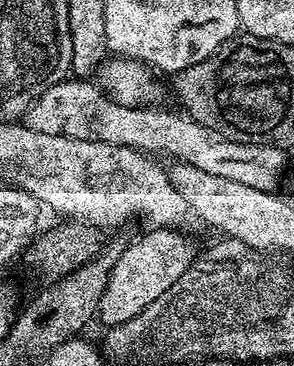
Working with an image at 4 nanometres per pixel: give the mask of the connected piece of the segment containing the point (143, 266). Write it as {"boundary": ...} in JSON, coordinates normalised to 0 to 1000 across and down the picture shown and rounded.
{"boundary":[[[517,623],[507,639],[480,645],[466,661],[435,661],[422,675],[415,699],[388,721],[388,732],[367,757],[361,798],[347,798],[347,820],[333,839],[337,877],[357,880],[357,893],[412,891],[429,874],[469,863],[565,787],[578,787],[650,732],[660,713],[653,672],[612,642],[616,631],[599,623]]]}

